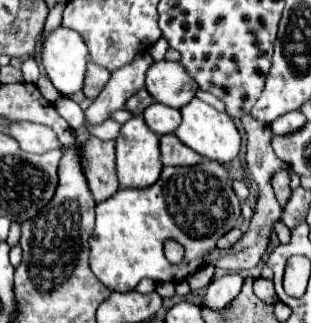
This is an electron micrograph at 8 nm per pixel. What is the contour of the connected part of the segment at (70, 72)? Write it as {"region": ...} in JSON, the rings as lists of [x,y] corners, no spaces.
{"region":[[[60,25],[50,31],[42,43],[40,57],[48,79],[62,95],[72,95],[82,89],[88,49],[74,29]]]}

